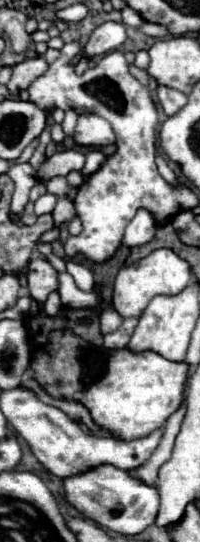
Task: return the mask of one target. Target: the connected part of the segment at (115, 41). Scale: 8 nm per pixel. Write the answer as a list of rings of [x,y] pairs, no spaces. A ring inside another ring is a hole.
[[[107,21],[107,23],[99,25],[91,33],[91,37],[89,37],[87,45],[81,49],[81,53],[73,57],[71,65],[77,65],[83,57],[85,59],[91,59],[91,57],[97,57],[97,55],[105,55],[109,51],[115,51],[125,41],[125,37],[127,35],[125,35],[125,25],[123,23]]]

